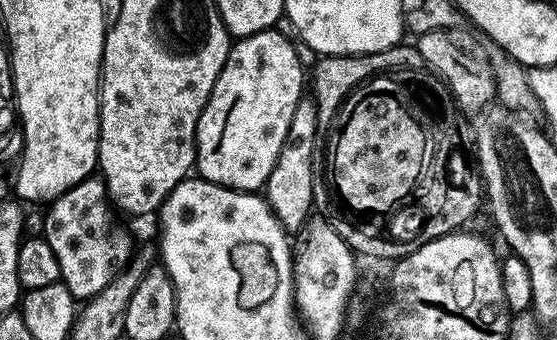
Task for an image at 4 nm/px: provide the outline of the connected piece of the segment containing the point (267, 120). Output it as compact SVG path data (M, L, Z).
M275 30L259 32L253 36L241 36L229 47L224 69L214 82L207 106L202 110L196 127L195 171L199 179L221 184L235 192L259 193L278 162L282 142L286 142L286 130L290 130L290 118L306 92L306 68L296 53L296 44L289 37Z

